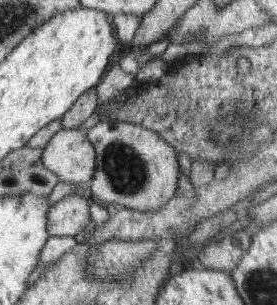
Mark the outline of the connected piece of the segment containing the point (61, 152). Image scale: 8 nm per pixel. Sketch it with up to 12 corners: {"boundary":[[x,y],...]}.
{"boundary":[[62,127],[42,164],[80,185],[95,174],[96,150],[83,129]]}

